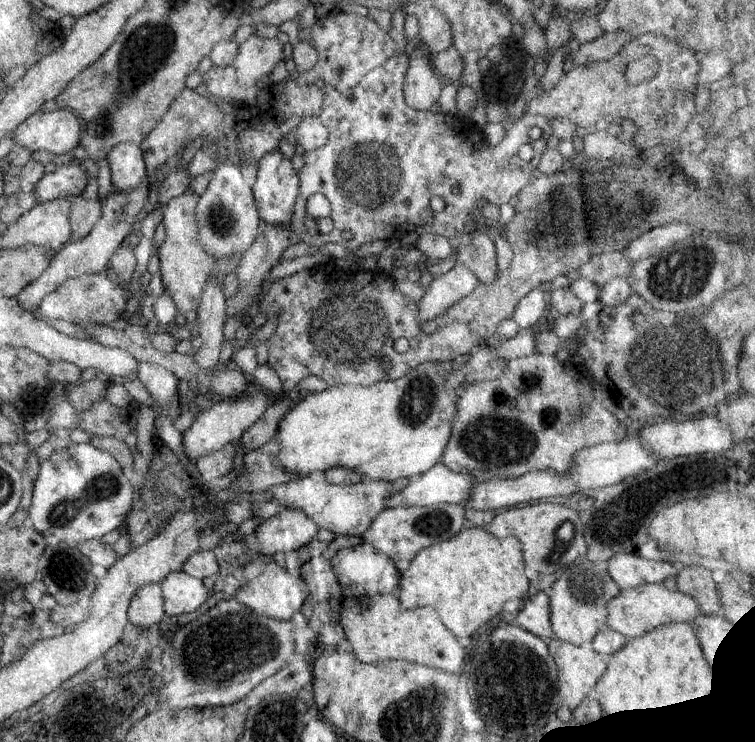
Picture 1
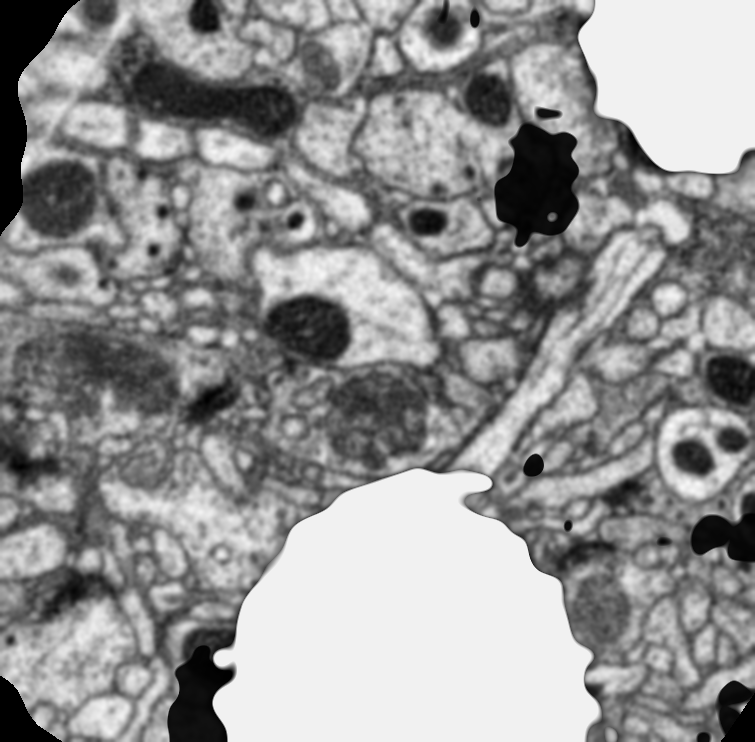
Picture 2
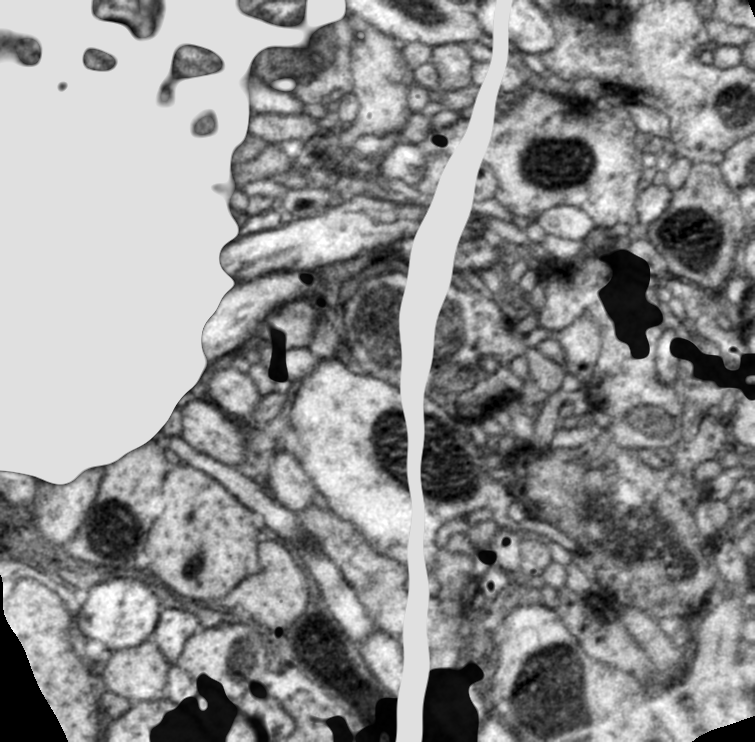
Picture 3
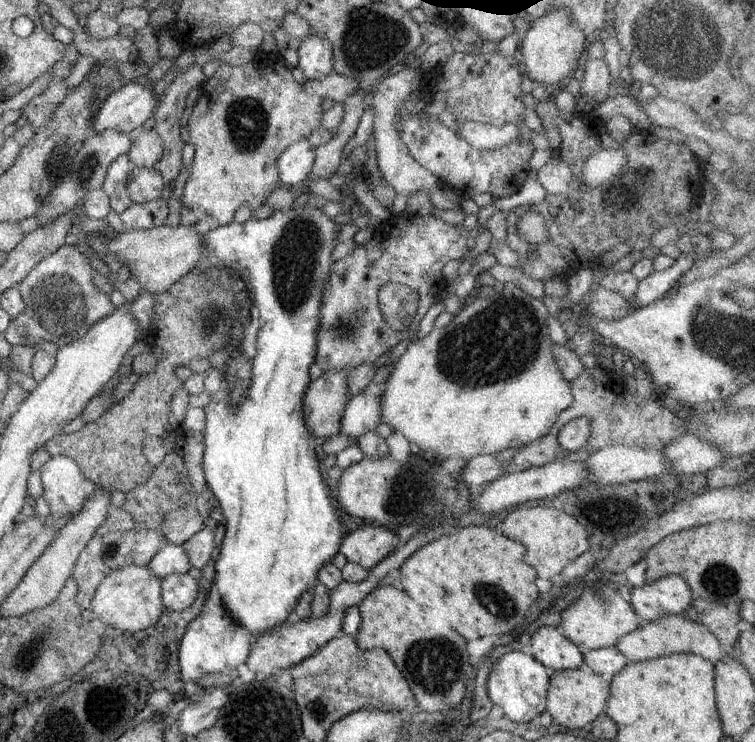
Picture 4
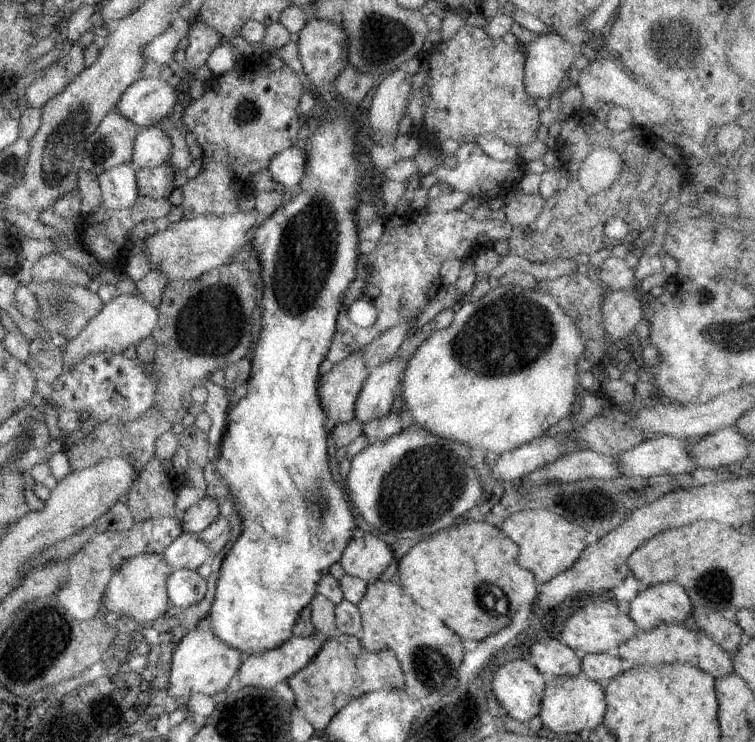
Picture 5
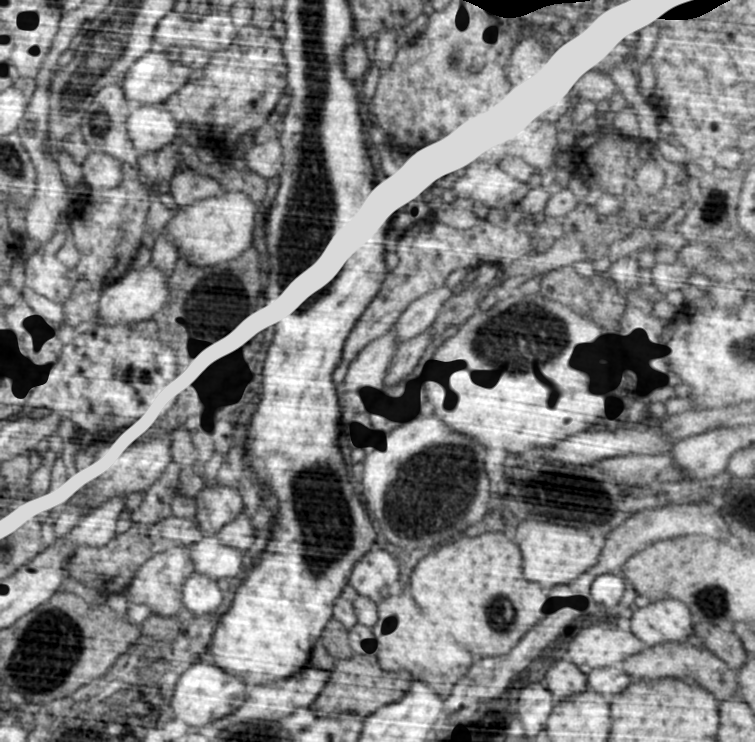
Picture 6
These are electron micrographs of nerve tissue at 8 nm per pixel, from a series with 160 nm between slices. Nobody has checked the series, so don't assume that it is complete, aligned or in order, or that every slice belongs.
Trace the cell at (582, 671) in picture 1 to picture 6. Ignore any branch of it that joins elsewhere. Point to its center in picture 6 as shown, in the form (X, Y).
(583, 722)

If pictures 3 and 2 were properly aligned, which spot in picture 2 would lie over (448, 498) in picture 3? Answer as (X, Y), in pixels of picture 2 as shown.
(252, 304)

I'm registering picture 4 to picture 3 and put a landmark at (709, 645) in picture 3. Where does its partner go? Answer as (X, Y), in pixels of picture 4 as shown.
(750, 168)

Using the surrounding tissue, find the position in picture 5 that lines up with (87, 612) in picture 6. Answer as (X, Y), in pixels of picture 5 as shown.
(80, 603)

